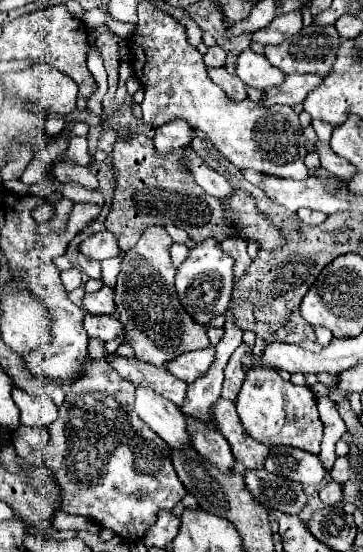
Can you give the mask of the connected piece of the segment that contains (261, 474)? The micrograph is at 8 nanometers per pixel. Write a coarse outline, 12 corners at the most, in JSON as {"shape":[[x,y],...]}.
{"shape":[[246,470],[244,484],[260,504],[300,514],[300,482]]}

